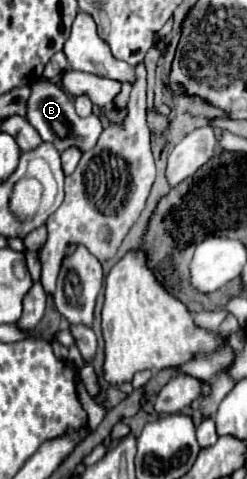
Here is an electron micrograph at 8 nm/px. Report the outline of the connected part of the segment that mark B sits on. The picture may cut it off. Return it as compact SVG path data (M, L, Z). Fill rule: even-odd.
M44 77L32 83L32 93L26 101L26 119L40 133L40 137L44 141L50 141L58 151L66 151L68 147L80 147L82 151L88 151L96 145L102 133L102 123L96 115L78 117L74 109L74 99L68 97L68 93L64 93L64 89L58 83L52 83Z

